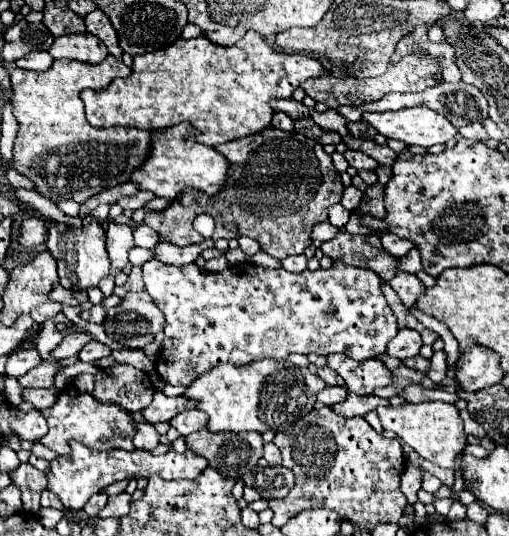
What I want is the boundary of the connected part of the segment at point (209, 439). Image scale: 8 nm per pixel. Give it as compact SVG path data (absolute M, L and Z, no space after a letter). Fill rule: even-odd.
M208 429L196 431L192 435L186 437L186 445L190 451L194 451L196 455L204 457L208 461L208 465L212 469L216 469L222 477L230 477L230 479L240 479L244 473L252 471L252 467L258 463L258 459L262 457L262 435L256 431L242 431L242 433L212 433Z

